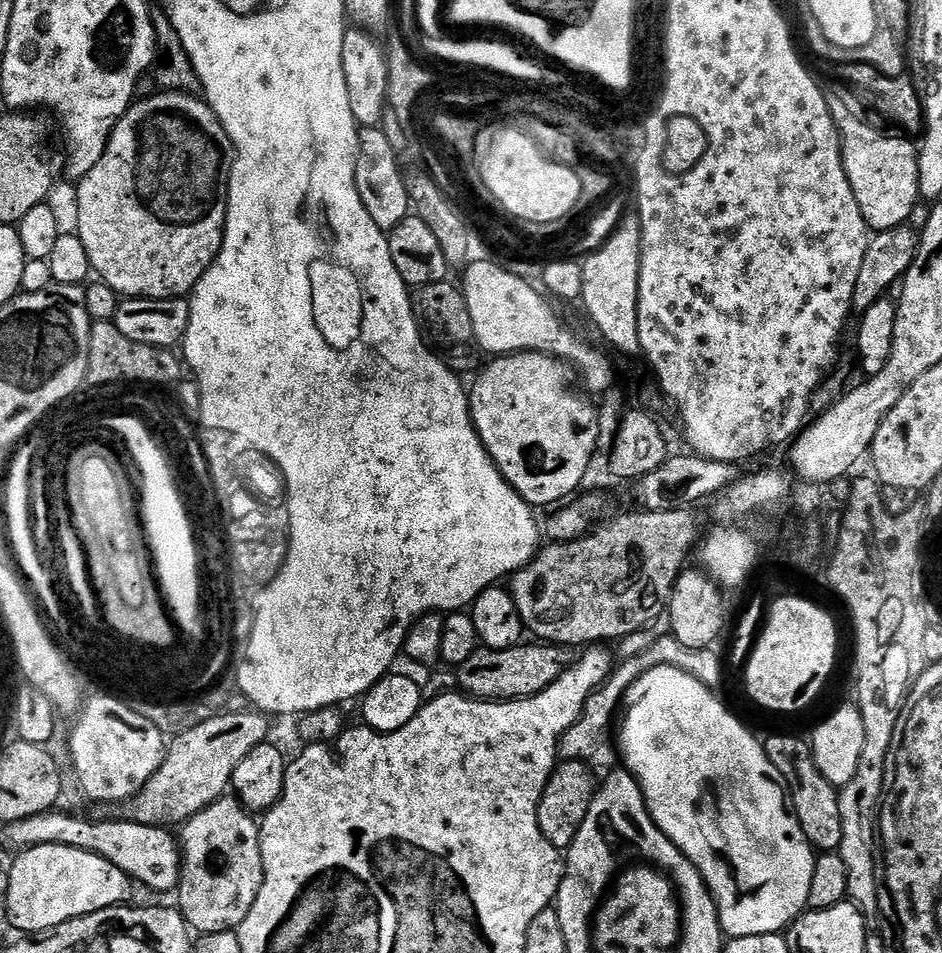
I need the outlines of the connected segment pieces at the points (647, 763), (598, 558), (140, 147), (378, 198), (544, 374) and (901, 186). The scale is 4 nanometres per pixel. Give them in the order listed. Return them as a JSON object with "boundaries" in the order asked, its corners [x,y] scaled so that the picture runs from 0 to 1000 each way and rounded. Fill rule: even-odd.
{"boundaries":[[[[699,699],[694,703],[683,705],[677,711],[677,716],[667,719],[660,736],[662,757],[659,760],[657,757],[656,760],[656,785],[660,790],[660,802],[679,823],[684,839],[688,844],[688,853],[703,871],[703,875],[707,875],[707,879],[711,879],[711,884],[715,884],[715,888],[720,888],[720,892],[724,892],[724,896],[728,896],[728,900],[732,900],[732,905],[737,905],[737,909],[745,917],[760,948],[764,975],[769,978],[770,983],[808,982],[818,978],[828,980],[858,953],[860,930],[864,922],[868,898],[862,885],[856,879],[844,852],[839,847],[838,828],[833,824],[830,812],[826,812],[822,800],[817,800],[808,773],[803,773],[760,729],[761,727],[757,723],[745,720],[745,716],[741,716],[741,711],[728,707],[728,703],[720,703],[715,699]]],[[[717,533],[715,535],[707,535],[706,537],[674,536],[667,537],[663,541],[654,541],[651,546],[646,546],[646,544],[642,545],[640,549],[628,554],[624,561],[614,568],[601,569],[600,571],[583,570],[581,573],[574,574],[573,578],[569,580],[569,584],[558,595],[551,596],[549,600],[544,601],[541,605],[541,620],[546,627],[546,636],[550,636],[550,644],[554,644],[554,653],[557,660],[564,666],[566,663],[569,666],[566,668],[570,673],[591,678],[613,678],[611,676],[616,676],[615,678],[633,678],[638,674],[657,674],[662,667],[682,661],[688,655],[694,653],[701,644],[706,642],[712,627],[713,617],[724,601],[724,597],[730,592],[728,591],[730,582],[734,579],[736,582],[737,576],[744,566],[745,554],[743,558],[743,550],[739,547],[738,536],[728,533]]],[[[169,95],[163,103],[143,106],[140,112],[132,119],[132,123],[121,132],[113,157],[108,166],[104,166],[104,174],[100,174],[83,190],[82,197],[85,198],[81,201],[79,243],[84,248],[87,258],[91,258],[91,267],[98,276],[99,286],[132,313],[185,315],[199,312],[204,301],[214,292],[214,288],[219,288],[219,283],[225,278],[227,271],[234,265],[234,259],[238,256],[238,238],[242,224],[242,179],[246,176],[247,163],[246,147],[234,131],[234,125],[229,123],[220,105],[211,100]]],[[[403,133],[382,134],[382,152],[378,163],[380,208],[384,208],[389,225],[393,225],[393,229],[397,229],[399,236],[410,246],[433,228],[437,217],[430,182],[425,182],[425,167],[418,153],[414,153],[414,145],[410,145]]],[[[545,369],[542,371],[531,371],[525,375],[523,382],[515,381],[512,389],[504,396],[505,404],[500,404],[497,413],[497,428],[501,431],[501,442],[516,468],[516,472],[522,478],[522,484],[529,489],[529,493],[541,506],[541,510],[558,528],[566,531],[572,529],[593,530],[602,526],[608,519],[607,515],[620,504],[620,498],[624,495],[624,490],[628,487],[628,477],[633,474],[633,469],[637,466],[637,437],[633,433],[633,428],[623,420],[625,417],[619,410],[610,411],[607,403],[603,400],[605,386],[600,379],[590,377],[589,374],[579,374],[575,369]]],[[[879,94],[875,102],[887,134],[892,137],[892,161],[896,167],[902,199],[907,199],[911,220],[915,220],[915,229],[923,240],[935,243],[952,239],[955,235],[964,235],[968,221],[972,218],[972,210],[978,209],[973,152],[959,147],[964,146],[959,142],[942,143],[941,140],[925,134],[915,123],[908,122],[900,114],[899,107],[890,98]]]]}

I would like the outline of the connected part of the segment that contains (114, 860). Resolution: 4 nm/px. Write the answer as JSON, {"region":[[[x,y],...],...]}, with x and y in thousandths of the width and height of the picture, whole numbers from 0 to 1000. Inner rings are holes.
{"region":[[[54,850],[39,856],[23,858],[14,865],[3,866],[4,881],[17,892],[35,890],[41,886],[65,886],[113,900],[125,913],[136,918],[137,924],[154,928],[161,936],[178,936],[191,927],[193,895],[188,878],[177,869],[151,867],[137,860],[84,860],[72,852]]]}

